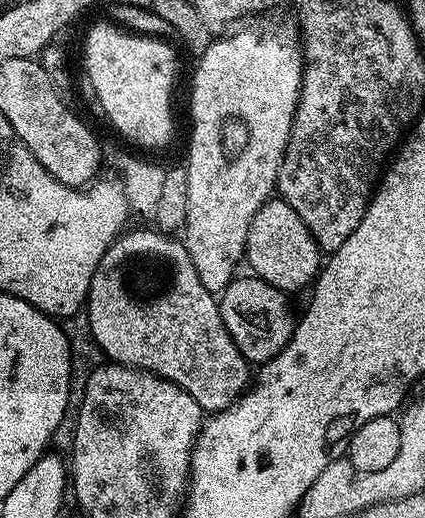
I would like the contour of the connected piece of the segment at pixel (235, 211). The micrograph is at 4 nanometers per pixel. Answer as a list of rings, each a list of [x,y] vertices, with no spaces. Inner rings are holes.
[[[270,21],[255,29],[238,29],[219,41],[211,40],[197,58],[194,82],[190,85],[190,150],[184,159],[187,171],[184,244],[200,283],[212,291],[227,289],[235,280],[238,264],[241,266],[244,261],[252,219],[263,203],[271,200],[278,184],[280,163],[302,86],[300,29],[290,21]]]

